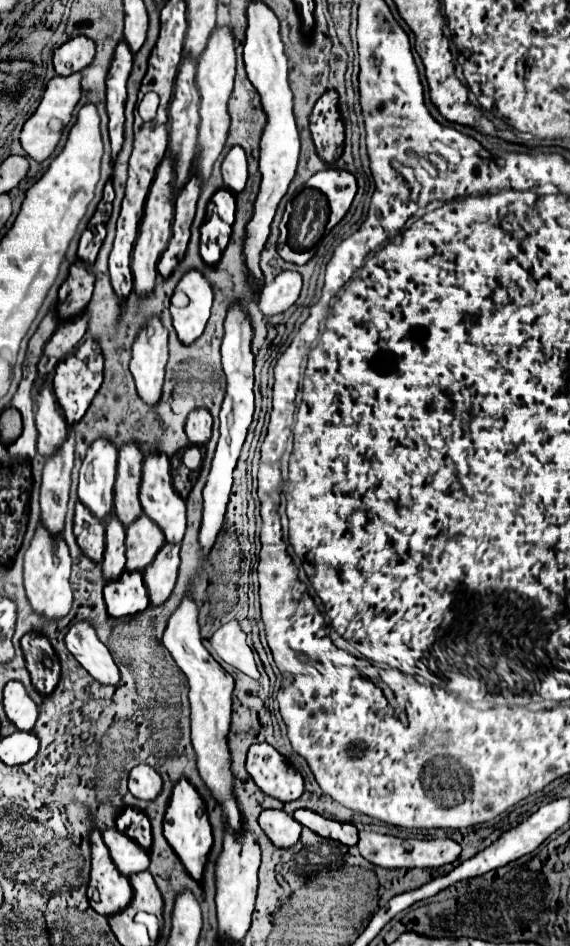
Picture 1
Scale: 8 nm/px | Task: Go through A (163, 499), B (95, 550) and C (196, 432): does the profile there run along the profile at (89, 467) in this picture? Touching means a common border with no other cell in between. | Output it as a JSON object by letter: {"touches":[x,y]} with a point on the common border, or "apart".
{"A":"apart","B":{"touches":[91,512]},"C":"apart"}

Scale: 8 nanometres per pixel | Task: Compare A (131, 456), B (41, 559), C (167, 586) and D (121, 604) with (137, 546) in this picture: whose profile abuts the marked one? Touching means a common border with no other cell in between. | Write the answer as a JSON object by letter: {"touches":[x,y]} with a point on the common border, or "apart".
{"A":{"touches":[134,520]},"B":"apart","C":{"touches":[154,557]},"D":{"touches":[133,572]}}

